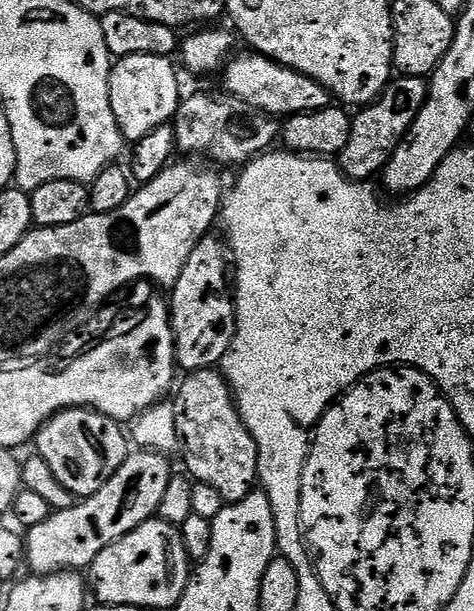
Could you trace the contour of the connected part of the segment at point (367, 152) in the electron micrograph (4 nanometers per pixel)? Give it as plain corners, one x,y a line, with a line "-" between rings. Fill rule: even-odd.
397,76
374,102
352,115
351,136
347,136
347,144
339,155
339,165
346,177
355,182
367,182
384,171
395,148
399,148
403,136
407,136
407,128
415,124
415,116
419,116
427,95
429,83
426,79

